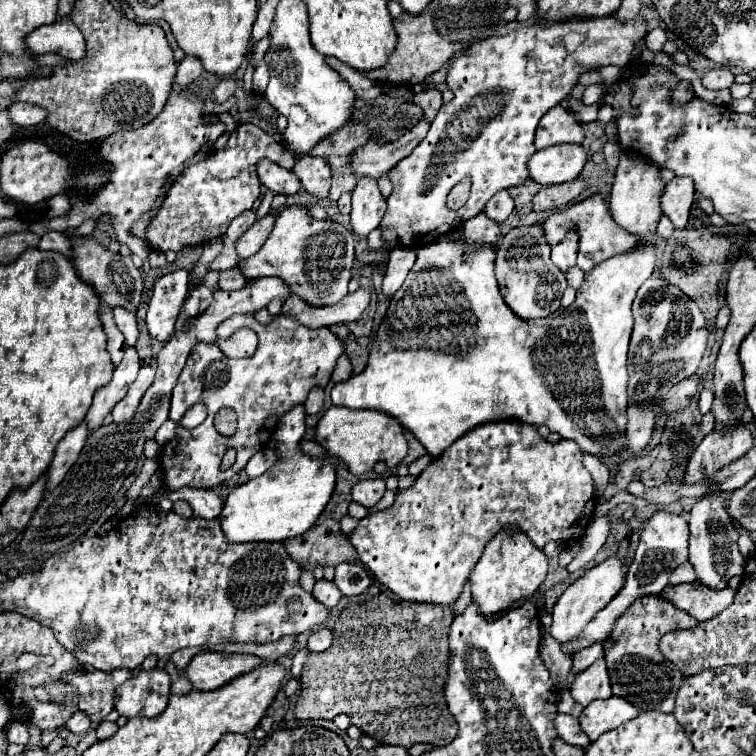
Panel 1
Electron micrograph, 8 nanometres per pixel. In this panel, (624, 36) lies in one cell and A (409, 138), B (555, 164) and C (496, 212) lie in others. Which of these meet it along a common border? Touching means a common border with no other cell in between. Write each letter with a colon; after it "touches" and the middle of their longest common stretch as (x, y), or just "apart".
A: touches (412, 151)
B: touches (528, 160)
C: touches (492, 197)

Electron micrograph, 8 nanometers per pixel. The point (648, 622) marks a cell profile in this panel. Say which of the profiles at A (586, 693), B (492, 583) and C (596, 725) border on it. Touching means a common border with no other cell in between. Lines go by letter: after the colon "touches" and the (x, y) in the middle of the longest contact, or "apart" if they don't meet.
A: touches (608, 675)
B: apart
C: touches (627, 701)

